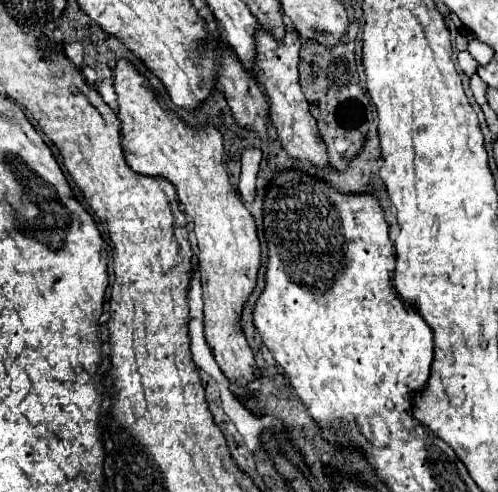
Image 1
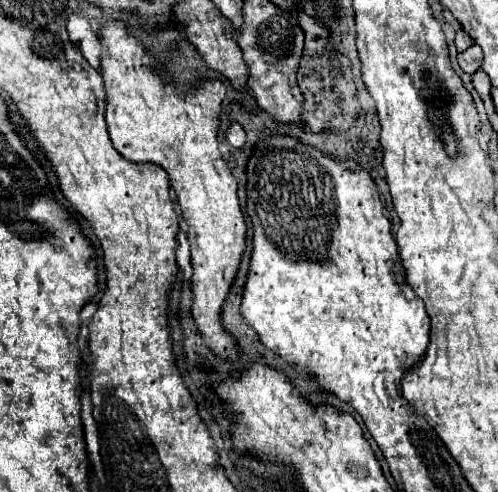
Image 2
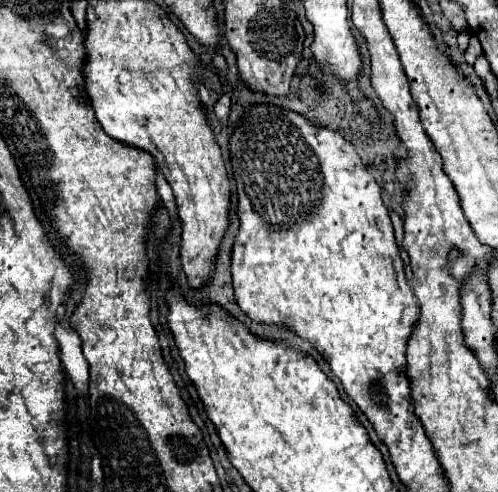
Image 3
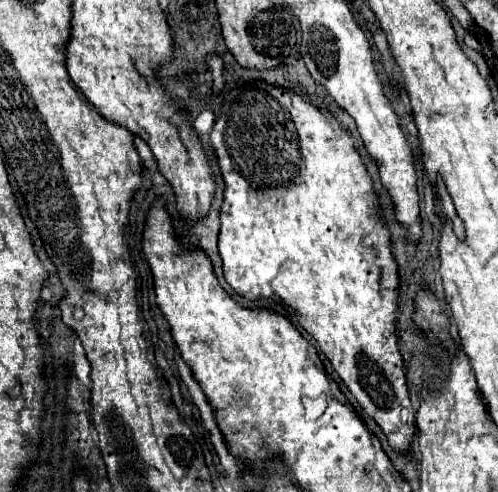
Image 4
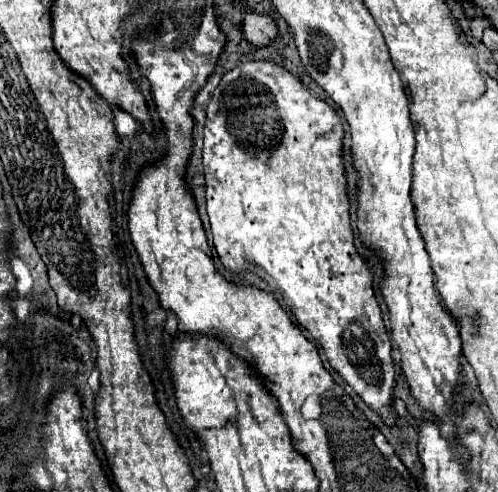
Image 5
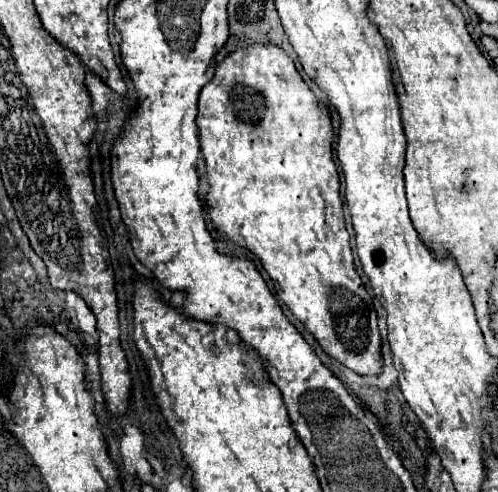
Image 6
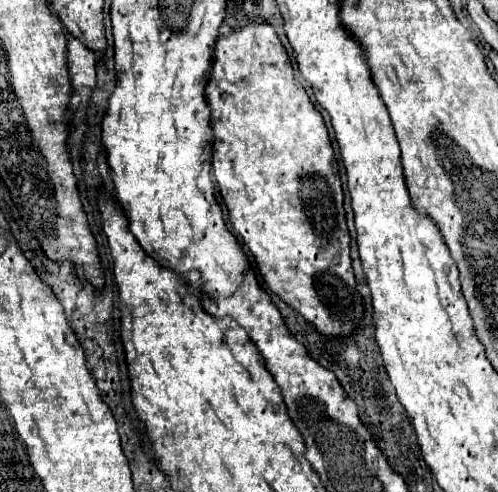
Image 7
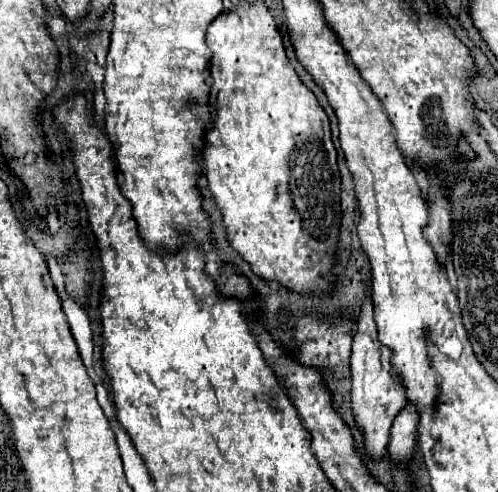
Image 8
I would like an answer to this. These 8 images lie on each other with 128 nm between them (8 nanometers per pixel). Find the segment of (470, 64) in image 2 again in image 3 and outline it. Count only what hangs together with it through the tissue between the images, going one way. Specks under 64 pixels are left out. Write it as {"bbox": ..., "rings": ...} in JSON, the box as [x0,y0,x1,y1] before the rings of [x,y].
{"bbox":[464,34,482,64],"rings":[[[470,34],[470,46],[468,46],[468,50],[464,52],[464,58],[466,58],[466,62],[474,64],[474,60],[480,56],[480,52],[482,52],[480,40],[478,40],[474,34]]]}

